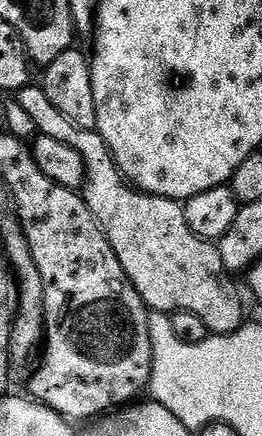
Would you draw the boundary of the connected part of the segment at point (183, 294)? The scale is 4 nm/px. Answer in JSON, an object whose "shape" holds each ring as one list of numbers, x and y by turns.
{"shape":[[41,84,25,85,18,90,16,99,20,107,24,107,25,113,32,118,32,123,36,123,41,136,60,139,60,143,68,143,68,147,78,151,80,159,84,159,86,181,82,184,81,195,86,201,88,211,92,211,92,215,98,220,98,226,111,244,112,251,116,253,116,258,119,259,127,279,143,297,146,308,167,315,192,311,192,315,200,315,200,319,204,319,204,327,208,327,214,335,235,333,236,330,241,329,244,318,242,318,242,301,238,298,238,289,230,281,222,282,224,270,222,256,218,254,218,246,205,241,190,230,186,222,185,208,172,199,153,197,152,194,144,193,131,185,125,175,118,170,118,164,115,163,108,143,104,143,102,136,97,131,84,131,68,123,68,119,64,119,64,115,56,111,48,95,44,95]]}

